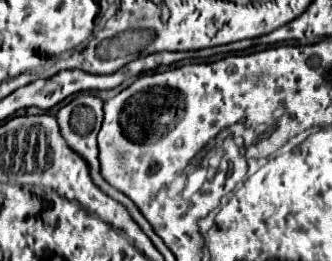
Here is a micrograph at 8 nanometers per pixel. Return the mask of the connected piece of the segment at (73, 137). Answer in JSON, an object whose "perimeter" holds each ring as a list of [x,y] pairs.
{"perimeter":[[[78,95],[56,113],[56,119],[64,141],[86,159],[90,173],[96,175],[100,171],[96,135],[102,123],[102,99],[94,95]]]}

